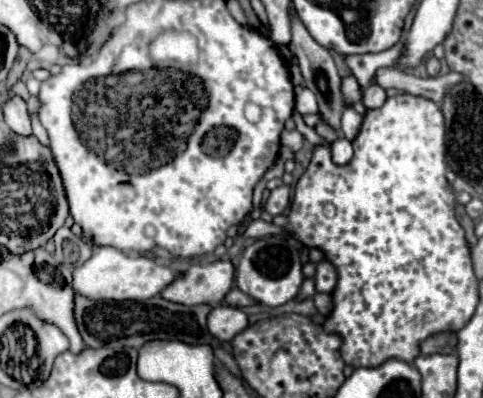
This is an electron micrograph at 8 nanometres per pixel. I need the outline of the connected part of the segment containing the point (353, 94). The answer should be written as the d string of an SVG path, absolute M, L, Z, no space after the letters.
M352 75L342 79L342 91L344 91L346 105L350 105L352 101L360 101L360 89L358 89L358 83L356 83L356 79Z

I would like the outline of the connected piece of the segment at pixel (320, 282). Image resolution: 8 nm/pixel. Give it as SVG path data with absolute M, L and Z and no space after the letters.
M320 261L314 279L316 279L316 291L320 291L320 293L332 293L334 287L336 287L336 281L338 281L334 265L330 261Z

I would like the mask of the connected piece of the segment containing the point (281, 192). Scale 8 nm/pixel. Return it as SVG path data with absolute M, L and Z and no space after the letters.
M280 185L280 187L276 187L274 191L270 191L270 197L268 197L264 209L266 209L272 217L276 217L276 215L286 213L288 205L290 205L290 187L288 187L288 185Z

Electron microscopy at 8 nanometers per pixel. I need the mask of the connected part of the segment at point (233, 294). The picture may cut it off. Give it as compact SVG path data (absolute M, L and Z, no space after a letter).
M232 289L232 291L226 295L226 303L232 305L232 307L250 307L250 305L254 305L256 301L254 301L250 295L246 295L244 291Z

